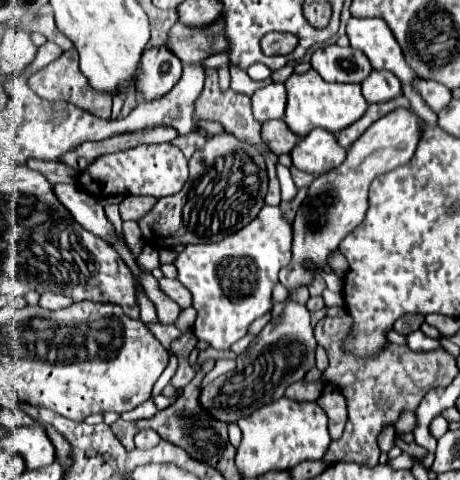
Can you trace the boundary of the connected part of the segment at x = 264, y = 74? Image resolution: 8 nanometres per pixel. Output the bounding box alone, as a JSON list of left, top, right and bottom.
[246,64,272,80]

